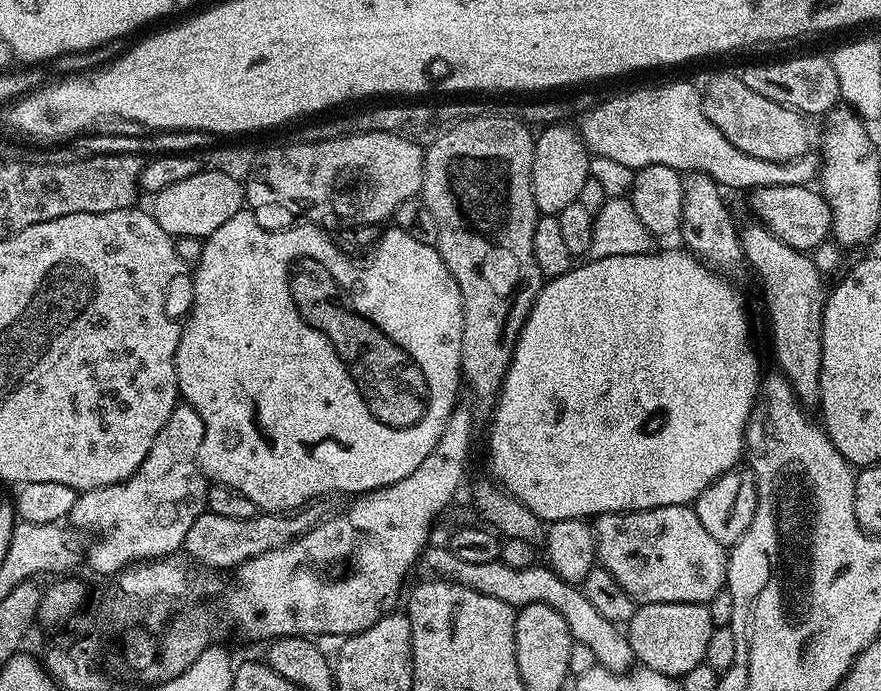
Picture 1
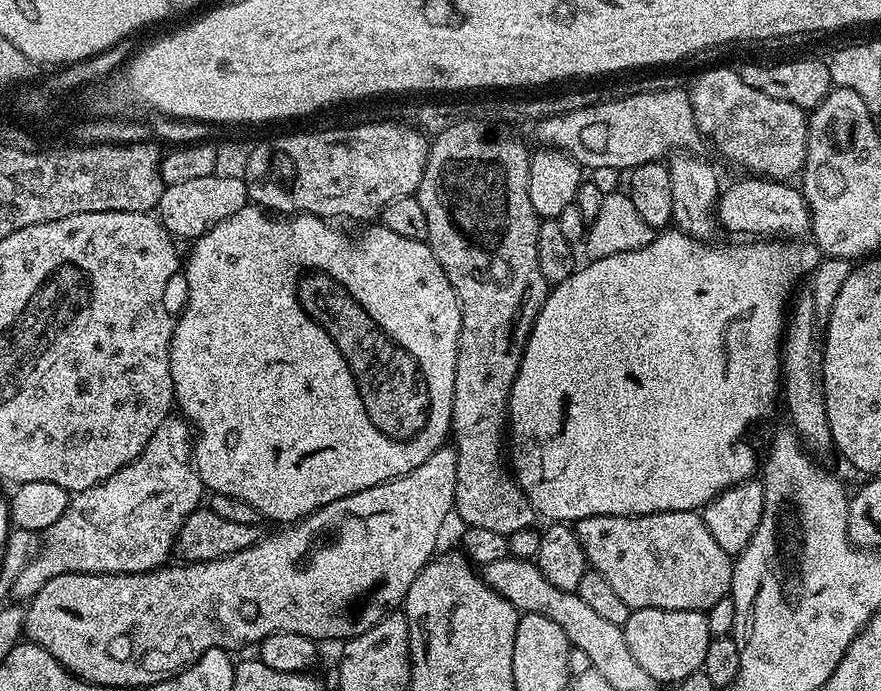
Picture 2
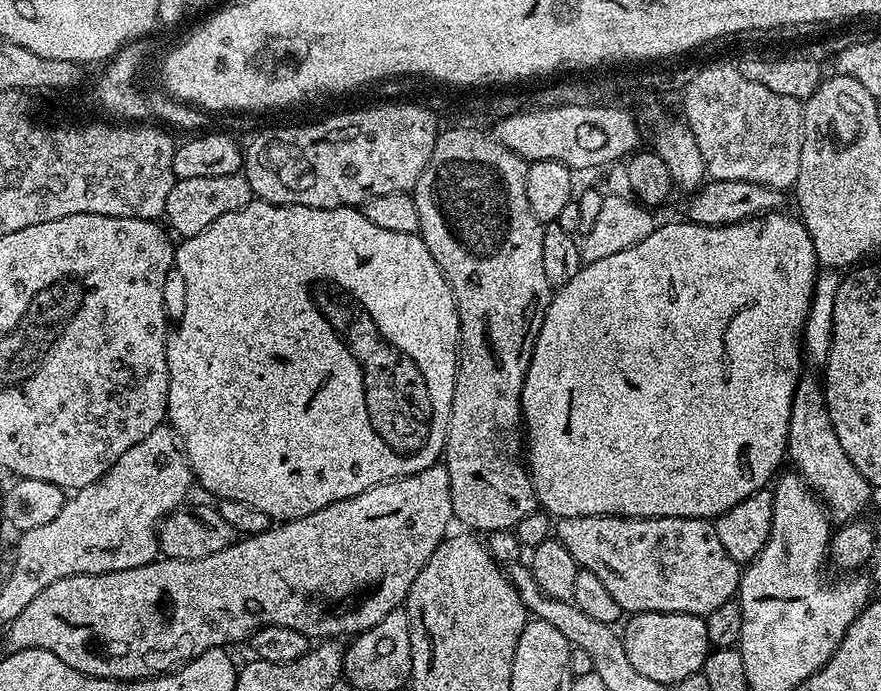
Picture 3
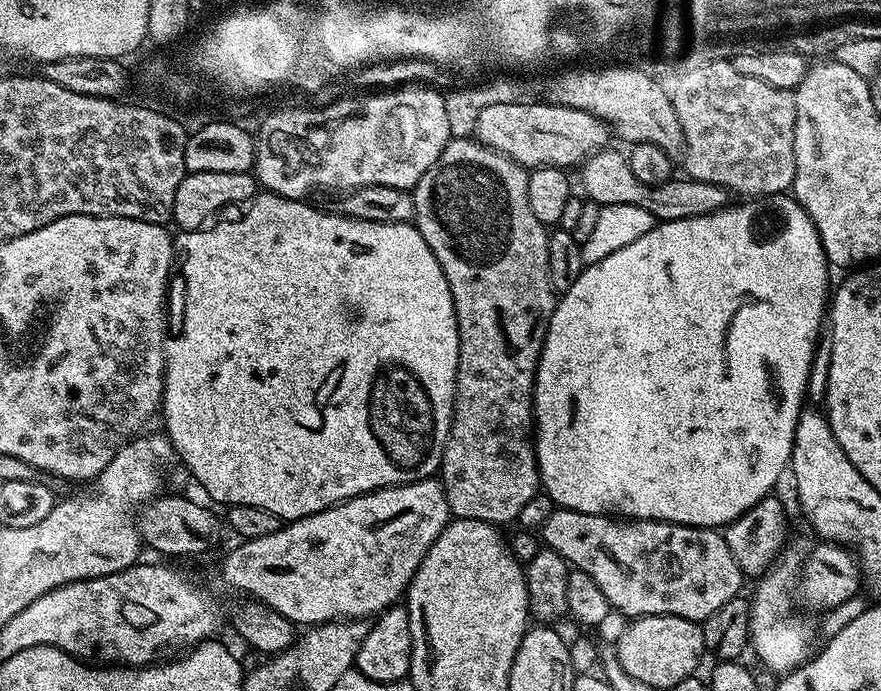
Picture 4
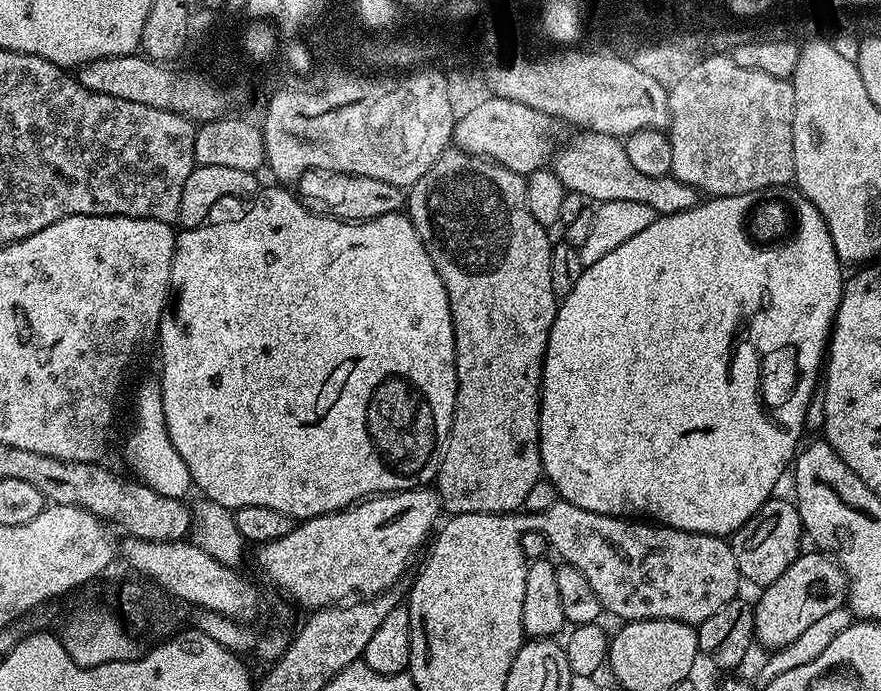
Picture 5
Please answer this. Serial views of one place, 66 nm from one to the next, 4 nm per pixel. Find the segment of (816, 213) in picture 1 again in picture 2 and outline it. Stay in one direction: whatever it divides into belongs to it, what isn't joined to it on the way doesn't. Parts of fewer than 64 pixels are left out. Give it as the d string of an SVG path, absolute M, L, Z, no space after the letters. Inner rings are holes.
M755 174L745 177L745 180L736 180L721 191L716 203L716 218L721 229L749 232L747 235L752 238L804 238L809 235L808 204L799 187L791 188L791 183Z

